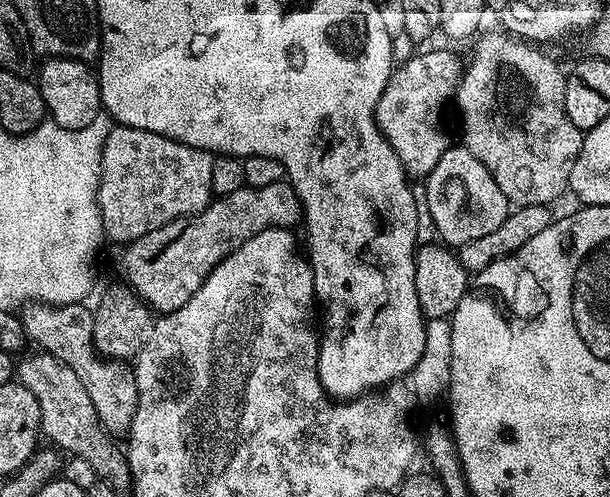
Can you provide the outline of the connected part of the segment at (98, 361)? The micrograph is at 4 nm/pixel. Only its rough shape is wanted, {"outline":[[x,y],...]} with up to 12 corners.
{"outline":[[37,304],[19,313],[27,339],[78,374],[100,425],[123,437],[136,374],[101,358],[93,309]]}

